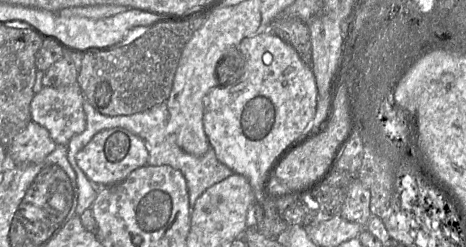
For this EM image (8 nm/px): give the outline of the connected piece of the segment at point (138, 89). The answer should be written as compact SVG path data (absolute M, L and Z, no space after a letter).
M206 17L185 22L159 21L130 43L85 51L77 78L85 99L108 116L132 115L166 103L183 49L205 20Z

